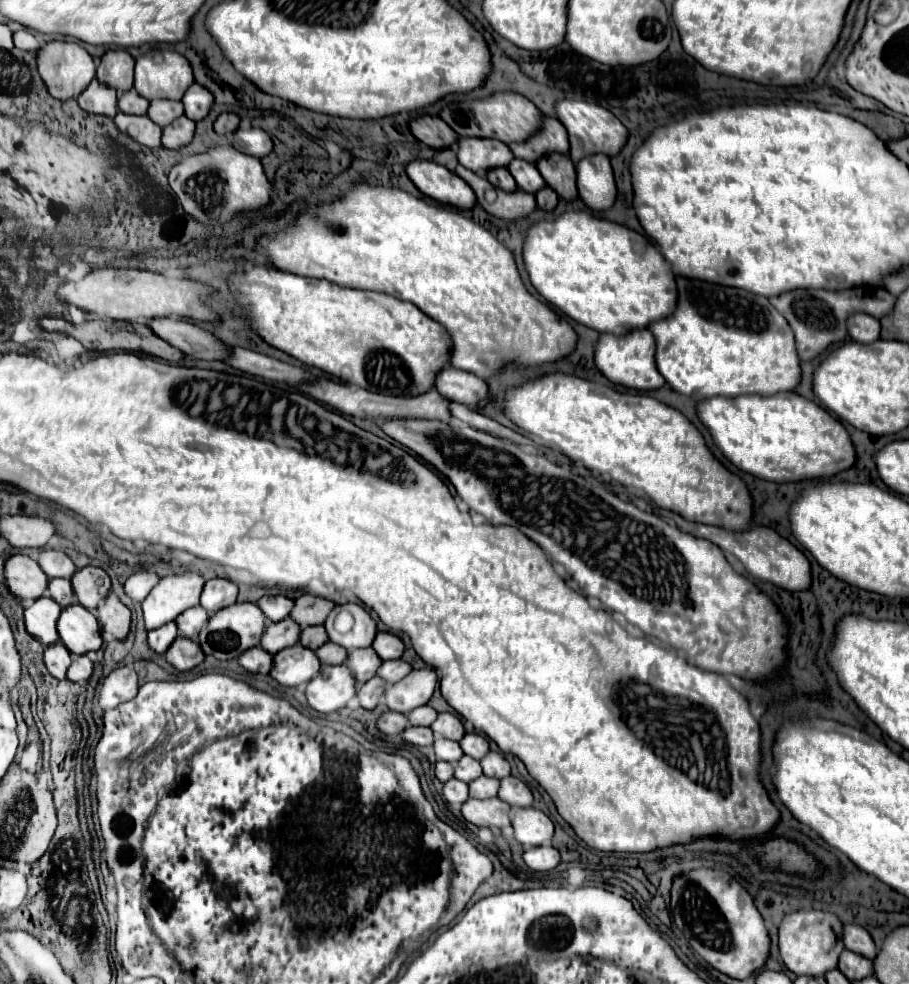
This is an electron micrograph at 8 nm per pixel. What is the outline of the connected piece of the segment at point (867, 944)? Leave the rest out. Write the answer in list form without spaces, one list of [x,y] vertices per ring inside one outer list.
[[[853,924],[843,926],[843,942],[845,942],[847,950],[851,950],[859,956],[865,956],[869,960],[875,960],[875,956],[877,956],[877,948],[875,948],[873,938],[861,926],[853,926]]]

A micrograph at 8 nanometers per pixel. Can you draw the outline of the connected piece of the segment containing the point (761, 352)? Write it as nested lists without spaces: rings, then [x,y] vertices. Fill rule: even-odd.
[[[677,278],[677,288],[679,302],[675,314],[649,328],[657,340],[657,368],[673,390],[691,396],[693,400],[707,400],[713,396],[737,398],[745,394],[773,396],[799,386],[801,360],[795,350],[791,326],[765,296],[689,278]]]

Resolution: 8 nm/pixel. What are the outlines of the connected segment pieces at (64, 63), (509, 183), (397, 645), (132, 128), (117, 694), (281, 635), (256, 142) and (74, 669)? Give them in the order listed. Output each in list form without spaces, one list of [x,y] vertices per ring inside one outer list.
[[[49,42],[37,54],[39,74],[57,100],[77,98],[95,78],[93,58],[77,42]]]
[[[493,168],[493,170],[489,170],[487,180],[491,180],[491,184],[495,184],[495,188],[503,188],[507,192],[515,192],[515,188],[517,188],[517,184],[515,184],[515,180],[509,174],[507,168]]]
[[[379,632],[375,636],[375,642],[373,642],[373,648],[375,652],[379,654],[381,660],[397,660],[403,656],[405,652],[405,644],[399,636],[391,634],[391,632]]]
[[[119,112],[113,120],[115,120],[115,126],[123,134],[131,136],[135,142],[149,148],[161,146],[161,128],[155,122],[151,122],[147,116],[131,116],[131,114]]]
[[[119,666],[99,686],[99,706],[103,710],[117,708],[121,702],[131,700],[137,690],[137,672],[133,670],[133,666]]]
[[[285,618],[281,622],[267,624],[267,630],[261,638],[261,646],[267,652],[275,654],[287,646],[295,646],[299,642],[299,636],[301,636],[299,624],[295,624],[291,618]]]
[[[261,128],[251,130],[237,130],[233,136],[233,146],[239,148],[239,152],[255,158],[263,158],[273,150],[273,142]]]
[[[75,656],[71,668],[67,670],[67,678],[69,678],[71,682],[83,684],[83,682],[87,682],[87,680],[93,676],[93,668],[95,668],[95,666],[93,666],[93,662],[91,662],[87,656]]]

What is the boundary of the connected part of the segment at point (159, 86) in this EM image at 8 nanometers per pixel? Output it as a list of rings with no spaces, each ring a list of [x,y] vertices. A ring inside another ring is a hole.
[[[151,50],[137,58],[135,90],[147,100],[181,100],[193,84],[189,62],[171,50]]]

